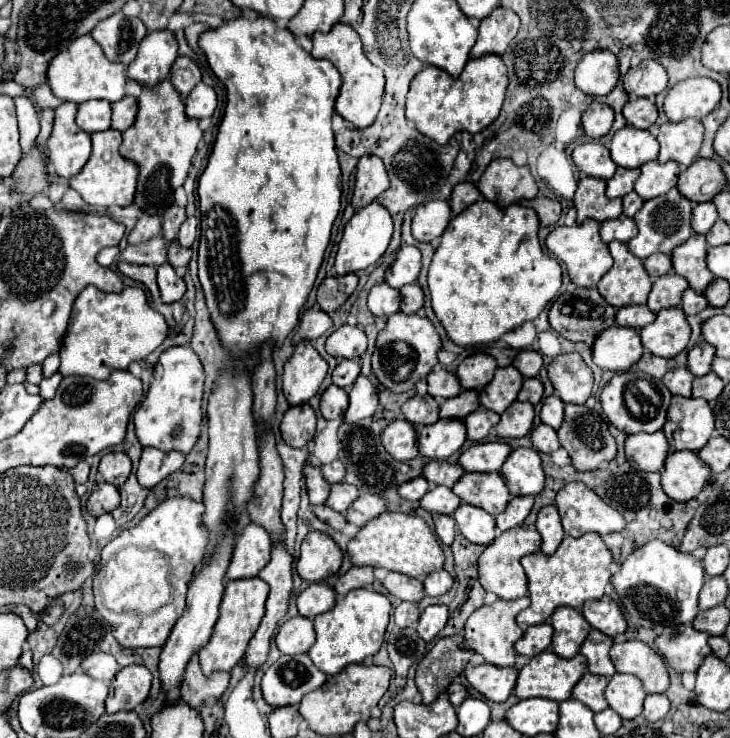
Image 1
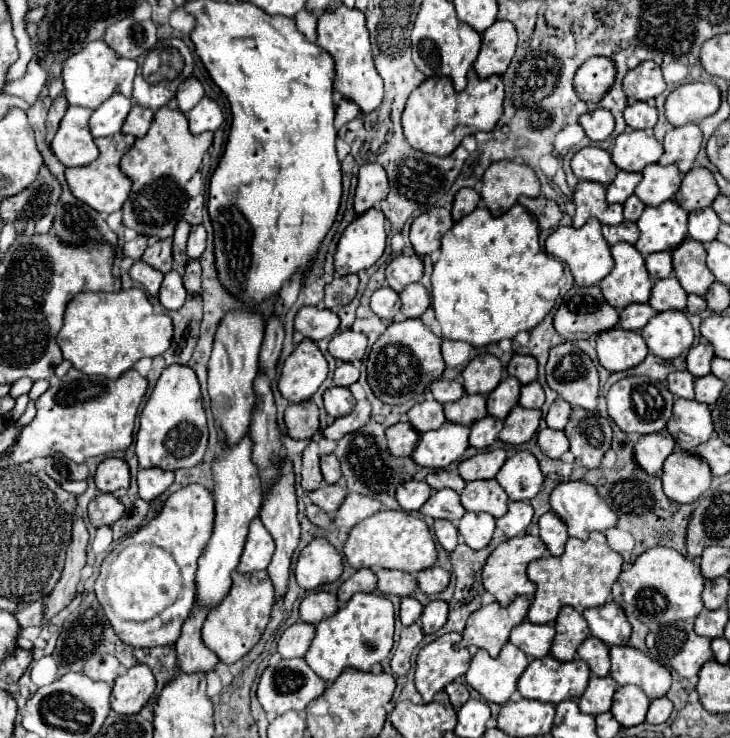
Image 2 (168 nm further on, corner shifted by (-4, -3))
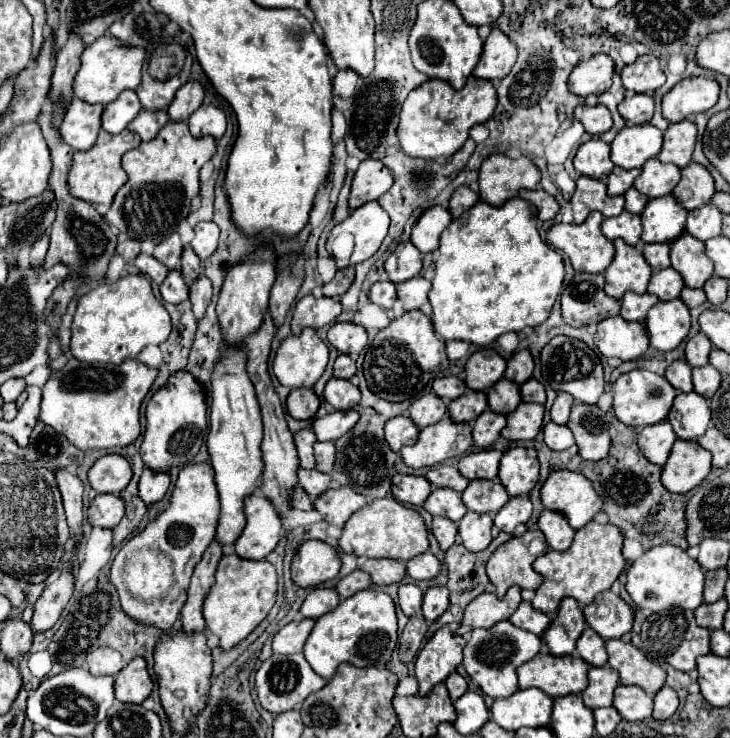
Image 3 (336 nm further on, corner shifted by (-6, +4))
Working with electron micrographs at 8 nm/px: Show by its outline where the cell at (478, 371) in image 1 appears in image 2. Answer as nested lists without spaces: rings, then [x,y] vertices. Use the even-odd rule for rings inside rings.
[[[478,355],[466,365],[462,377],[466,393],[488,395],[502,379],[502,363],[494,355]]]

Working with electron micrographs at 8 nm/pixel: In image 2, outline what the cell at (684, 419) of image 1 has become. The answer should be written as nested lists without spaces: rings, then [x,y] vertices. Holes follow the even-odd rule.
[[[676,399],[674,415],[668,421],[668,431],[680,449],[692,453],[698,445],[706,443],[714,433],[710,407],[698,401]]]

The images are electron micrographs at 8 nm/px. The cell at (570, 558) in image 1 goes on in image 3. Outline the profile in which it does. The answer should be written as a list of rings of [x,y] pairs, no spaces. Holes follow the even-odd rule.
[[[588,522],[584,528],[576,530],[574,542],[568,550],[556,552],[548,550],[534,562],[534,570],[544,576],[544,584],[536,590],[536,596],[532,600],[532,606],[544,614],[556,614],[558,604],[562,598],[572,596],[580,604],[590,604],[600,592],[610,590],[610,586],[616,582],[620,572],[624,570],[626,562],[622,556],[622,542],[624,534],[614,524],[596,524]]]

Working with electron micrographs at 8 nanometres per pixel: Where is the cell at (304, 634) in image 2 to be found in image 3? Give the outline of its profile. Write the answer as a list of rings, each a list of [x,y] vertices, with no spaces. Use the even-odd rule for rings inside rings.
[[[302,618],[302,620],[292,620],[290,624],[286,624],[272,640],[272,650],[274,654],[294,654],[294,652],[302,652],[304,642],[308,638],[308,634],[314,628],[314,620],[312,618]]]

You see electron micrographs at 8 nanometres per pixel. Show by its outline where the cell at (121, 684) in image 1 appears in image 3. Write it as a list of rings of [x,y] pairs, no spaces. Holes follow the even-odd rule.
[[[134,658],[116,676],[114,692],[116,692],[116,698],[120,702],[142,704],[150,696],[152,686],[154,684],[152,684],[152,678],[148,674],[146,660],[144,658]]]

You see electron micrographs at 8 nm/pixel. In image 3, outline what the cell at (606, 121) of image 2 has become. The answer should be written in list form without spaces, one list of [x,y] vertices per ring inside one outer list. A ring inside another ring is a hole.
[[[596,104],[594,108],[590,106],[578,106],[574,110],[574,118],[578,122],[582,122],[584,130],[592,136],[598,136],[598,134],[604,134],[606,130],[612,128],[612,116],[610,116],[610,110],[602,104]]]

